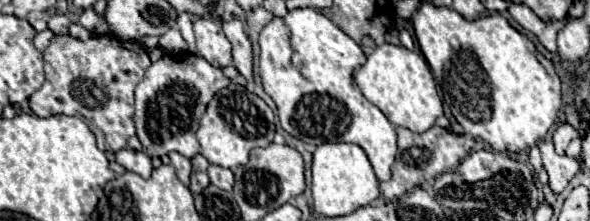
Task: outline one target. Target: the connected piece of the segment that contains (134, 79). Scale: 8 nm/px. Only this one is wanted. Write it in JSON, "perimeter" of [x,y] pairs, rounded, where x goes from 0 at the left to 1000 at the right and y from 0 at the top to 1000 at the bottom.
{"perimeter":[[[93,163],[83,217],[73,235],[76,262],[76,371],[73,389],[49,443],[49,480],[56,516],[69,534],[83,534],[93,516],[120,516],[141,534],[154,579],[164,579],[164,670],[198,688],[215,670],[215,633],[229,606],[225,570],[225,416],[229,389],[242,362],[246,317],[256,271],[249,235],[232,190],[208,190],[188,163],[154,163],[147,190],[137,190],[124,163]]]}

